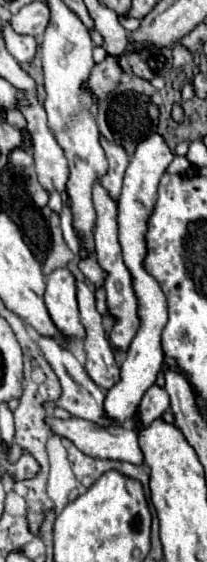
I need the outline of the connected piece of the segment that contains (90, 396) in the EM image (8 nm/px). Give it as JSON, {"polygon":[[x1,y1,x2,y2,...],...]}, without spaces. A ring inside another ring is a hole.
{"polygon":[[40,336,38,338,38,346,40,346,44,358,48,360,48,364,58,374,60,384,62,384,62,398,54,402,46,403,46,408,49,410,55,407,66,408,76,418,84,418,84,420,90,420,90,422,96,422,96,424,112,424,112,420,108,420,104,416,104,408,102,408,104,406,104,392,92,382,92,378,86,374,84,366,72,356,72,352,66,350,64,344,60,344,60,340,48,338,48,336]]}

